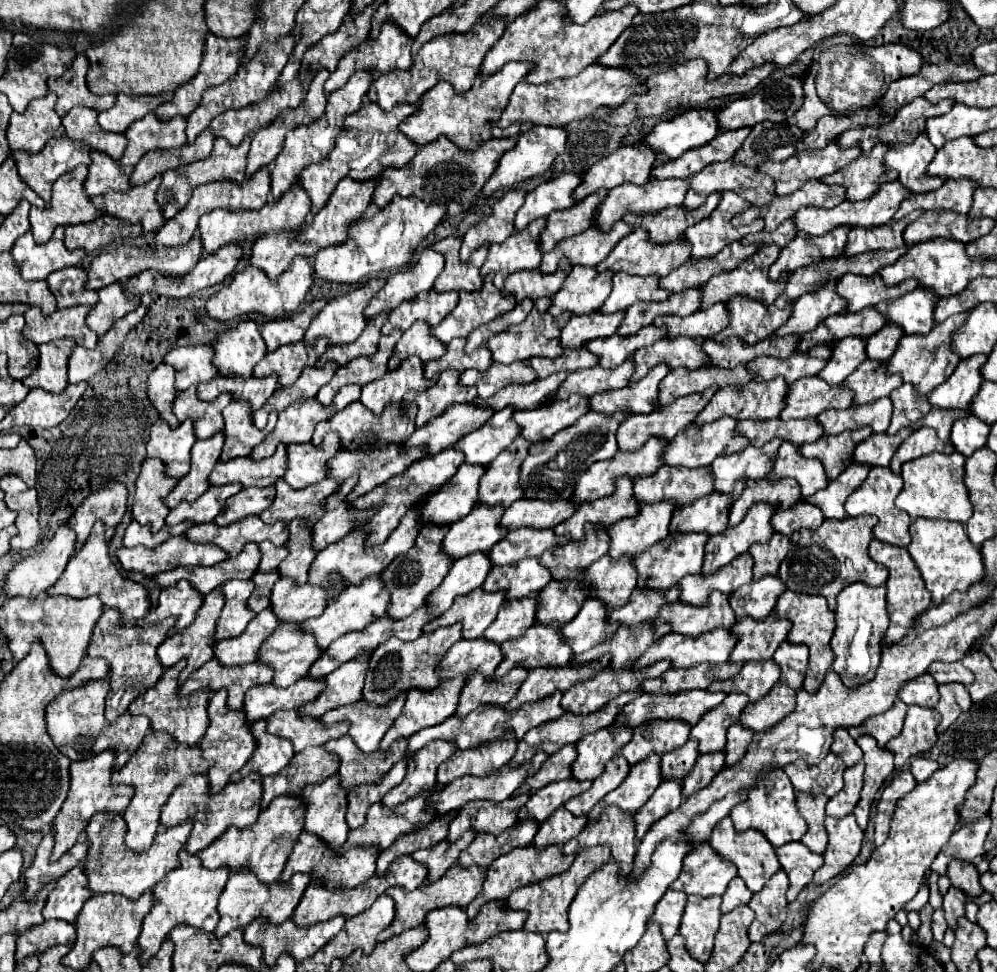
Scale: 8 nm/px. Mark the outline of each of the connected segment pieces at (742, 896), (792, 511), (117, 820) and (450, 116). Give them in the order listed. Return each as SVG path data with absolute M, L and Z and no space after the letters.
M737 876L737 878L733 878L733 880L729 882L729 886L727 886L727 892L723 894L721 914L727 914L727 912L731 912L731 910L733 910L733 908L737 908L737 906L749 904L751 896L753 896L753 892L751 892L751 890L747 890L745 882L743 882L739 876Z
M799 500L789 510L777 510L771 518L771 526L775 532L779 532L783 536L791 536L793 532L803 530L803 528L815 530L823 520L825 518L823 518L823 512L819 508Z
M97 814L89 822L85 834L89 840L89 850L85 856L85 866L83 874L87 876L87 888L93 894L123 894L125 898L139 898L143 892L151 890L155 882L159 882L165 874L175 870L179 866L177 854L183 848L189 832L191 832L191 822L185 822L175 828L163 828L157 832L155 842L151 844L149 850L141 854L133 854L123 846L123 836L127 832L125 820L119 814Z
M507 62L499 72L487 76L481 84L473 86L465 96L455 94L449 82L439 80L427 94L423 94L423 98L417 106L417 112L411 114L409 118L405 118L399 126L399 130L415 146L423 146L423 144L437 140L439 136L445 136L463 152L477 150L481 146L481 142L485 142L489 138L513 138L515 134L519 134L519 126L501 130L501 128L495 128L491 122L501 116L515 84L519 84L525 78L523 74L527 74L529 70L531 70L531 66L527 66L527 62Z

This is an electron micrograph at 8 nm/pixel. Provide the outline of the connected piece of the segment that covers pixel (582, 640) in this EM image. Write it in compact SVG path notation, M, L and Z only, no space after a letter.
M585 600L579 614L563 626L563 642L571 646L573 654L591 650L603 644L619 626L607 624L607 610L599 600Z

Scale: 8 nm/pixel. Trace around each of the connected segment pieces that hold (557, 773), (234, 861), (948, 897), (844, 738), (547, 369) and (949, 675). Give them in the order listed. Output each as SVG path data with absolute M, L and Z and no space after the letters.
M573 744L561 748L559 752L551 754L545 764L539 768L539 772L535 772L533 776L527 778L527 790L533 794L537 790L541 790L543 786L551 784L551 782L559 782L559 780L567 780L571 778L571 764L575 760L575 748Z
M279 796L267 806L267 810L263 810L259 814L257 822L251 828L239 830L233 826L227 832L223 832L211 846L207 846L207 850L201 850L195 856L209 870L225 866L231 872L239 872L239 870L247 868L251 874L255 874L255 878L259 882L275 884L279 880L279 874L283 872L287 856L291 854L291 850L303 830L303 814L305 814L305 810L303 810L303 804L299 798L289 800L287 796Z
M949 888L949 892L943 896L943 912L945 912L945 920L947 920L947 926L955 930L955 924L957 924L957 918L959 916L965 916L965 902L967 902L967 896L957 890L957 888Z
M845 728L835 730L833 736L835 736L835 740L831 744L831 752L835 756L839 756L845 762L845 766L853 766L855 762L859 762L863 758L861 748L855 744L855 740L849 736L849 732Z
M531 358L531 368L537 372L537 378L547 378L561 370L561 360L547 360L547 358Z
M933 662L929 666L929 674L935 678L935 682L939 686L941 684L953 684L953 682L959 682L959 684L969 686L973 682L973 674L961 662L955 662L955 664Z

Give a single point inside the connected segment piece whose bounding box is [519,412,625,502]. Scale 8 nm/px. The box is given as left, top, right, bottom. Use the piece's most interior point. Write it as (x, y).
(551, 468)

